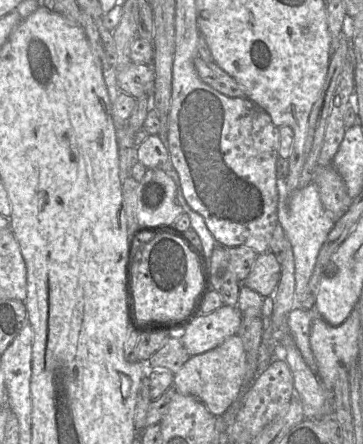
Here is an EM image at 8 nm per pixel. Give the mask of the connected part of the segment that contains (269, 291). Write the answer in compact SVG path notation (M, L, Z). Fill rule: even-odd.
M268 251L257 255L249 275L242 283L263 297L272 297L279 283L281 265L275 255Z

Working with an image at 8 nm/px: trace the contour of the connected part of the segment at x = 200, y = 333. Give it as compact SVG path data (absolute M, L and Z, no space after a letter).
M222 305L212 313L204 314L182 331L181 341L190 356L199 355L221 345L229 337L238 334L242 323L242 312L237 306Z

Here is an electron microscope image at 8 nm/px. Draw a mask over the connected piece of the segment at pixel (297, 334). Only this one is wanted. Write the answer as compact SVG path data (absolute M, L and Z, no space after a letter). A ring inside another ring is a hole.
M294 308L287 316L287 324L294 338L295 344L301 352L304 361L310 369L316 372L316 361L310 346L310 330L313 320L321 317L315 310Z

